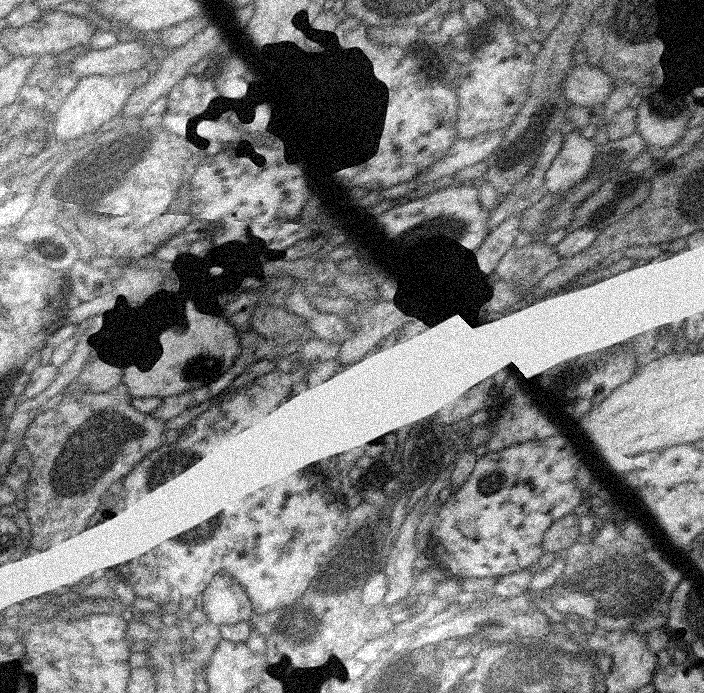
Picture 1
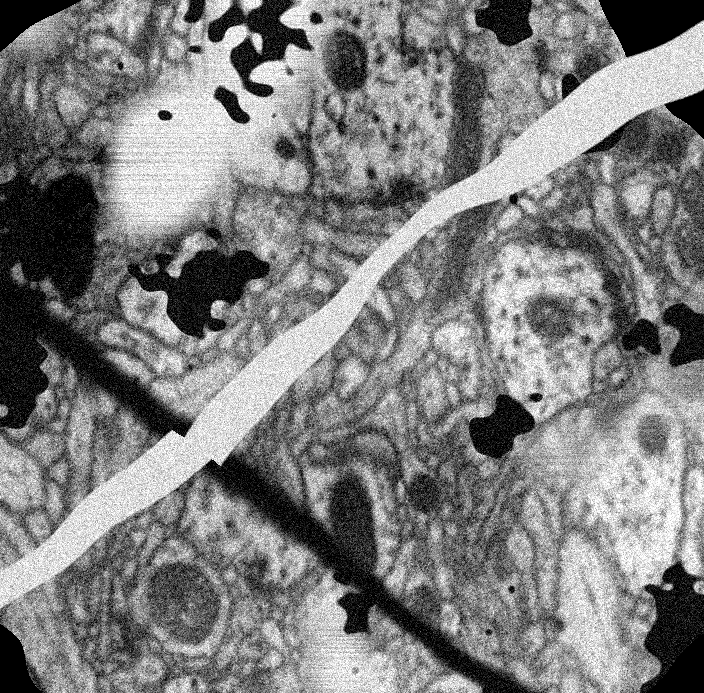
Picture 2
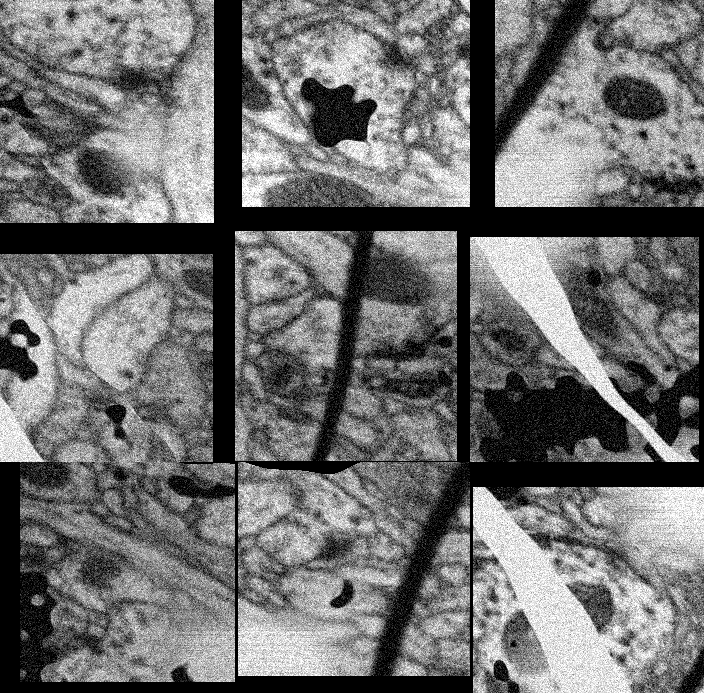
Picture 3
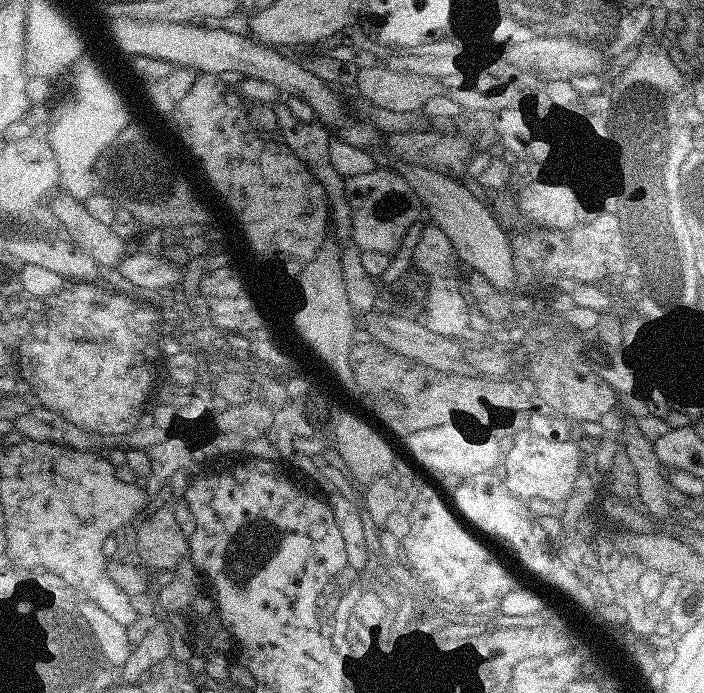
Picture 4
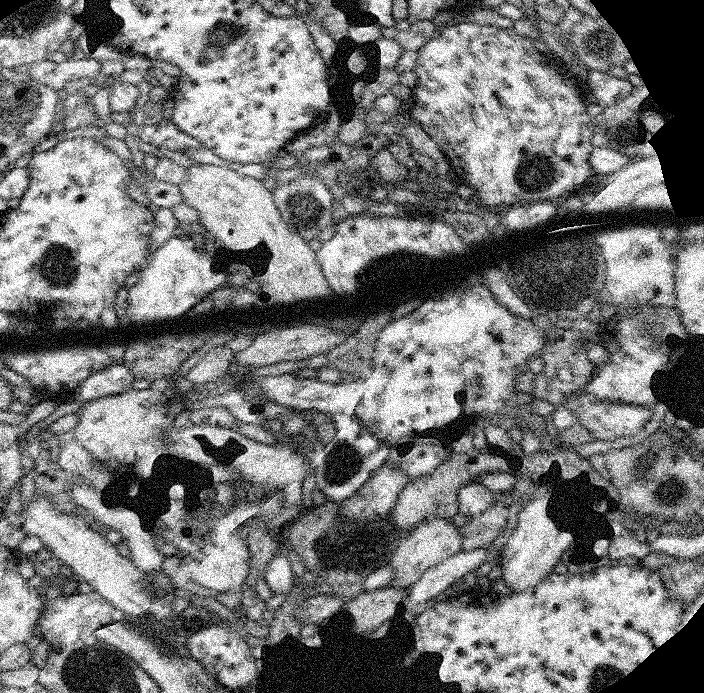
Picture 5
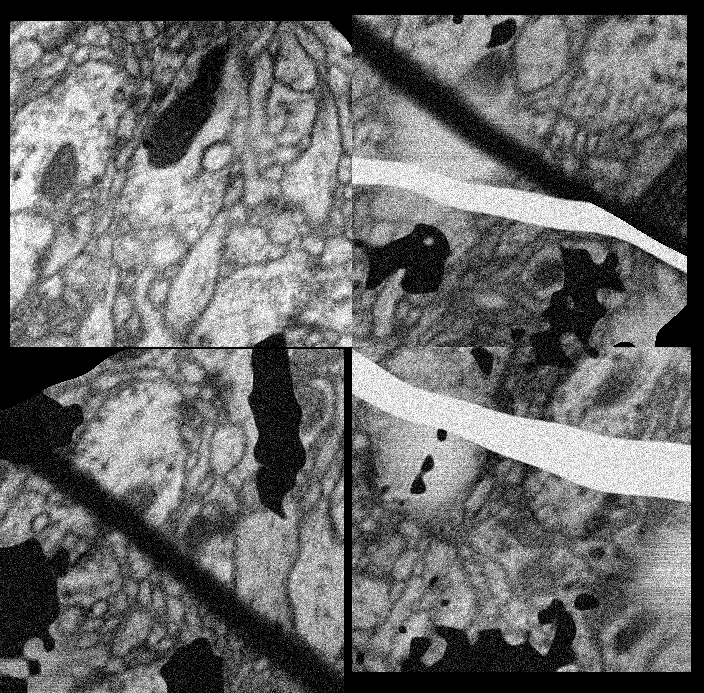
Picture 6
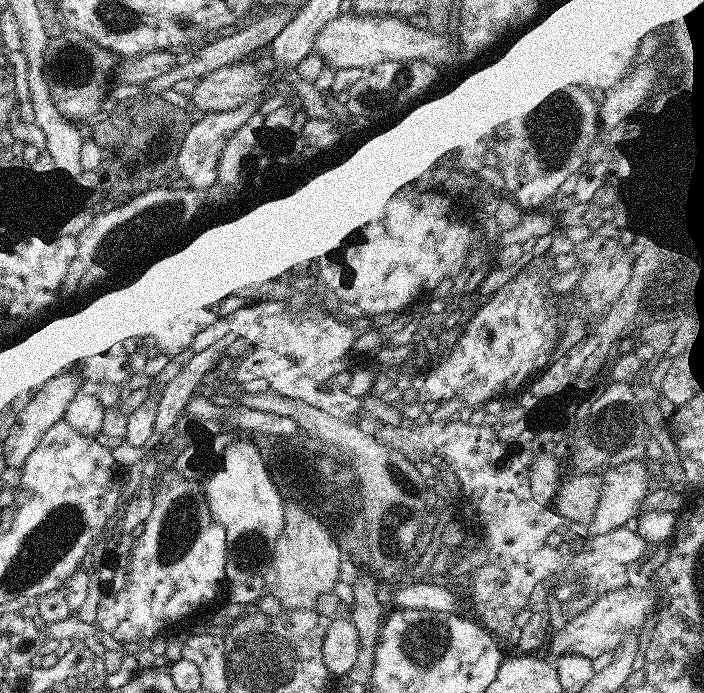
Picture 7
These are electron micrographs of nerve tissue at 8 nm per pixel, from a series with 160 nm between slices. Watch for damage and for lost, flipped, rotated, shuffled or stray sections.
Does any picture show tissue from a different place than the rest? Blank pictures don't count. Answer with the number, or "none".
none

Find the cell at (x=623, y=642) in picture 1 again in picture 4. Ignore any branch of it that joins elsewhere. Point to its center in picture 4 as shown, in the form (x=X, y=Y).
(x=113, y=640)

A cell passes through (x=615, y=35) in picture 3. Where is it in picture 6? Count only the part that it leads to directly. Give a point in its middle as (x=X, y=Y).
(x=207, y=100)

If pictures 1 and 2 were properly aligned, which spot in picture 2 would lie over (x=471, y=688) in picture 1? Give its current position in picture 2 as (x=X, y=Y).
(x=689, y=194)

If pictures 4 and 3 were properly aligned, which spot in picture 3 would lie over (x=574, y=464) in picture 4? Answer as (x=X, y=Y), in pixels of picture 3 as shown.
(x=703, y=10)

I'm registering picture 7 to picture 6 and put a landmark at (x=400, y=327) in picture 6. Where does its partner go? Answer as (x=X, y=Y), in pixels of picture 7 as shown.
(x=259, y=56)

